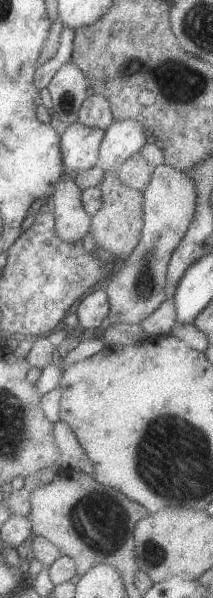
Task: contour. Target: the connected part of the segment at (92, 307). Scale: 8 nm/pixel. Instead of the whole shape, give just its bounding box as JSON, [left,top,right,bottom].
[78,289,110,331]

